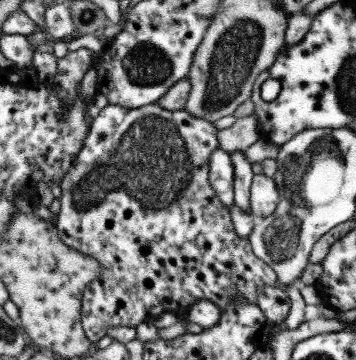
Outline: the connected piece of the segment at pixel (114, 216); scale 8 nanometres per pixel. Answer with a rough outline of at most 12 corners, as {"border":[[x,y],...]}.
{"border":[[96,110],[61,180],[60,240],[102,275],[91,343],[269,264],[209,181],[217,128]]}

